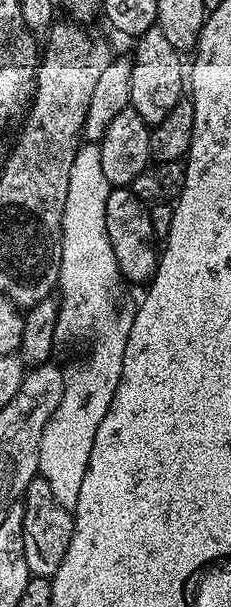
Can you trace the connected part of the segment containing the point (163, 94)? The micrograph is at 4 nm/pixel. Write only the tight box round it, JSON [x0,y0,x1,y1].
[130,29,186,127]

